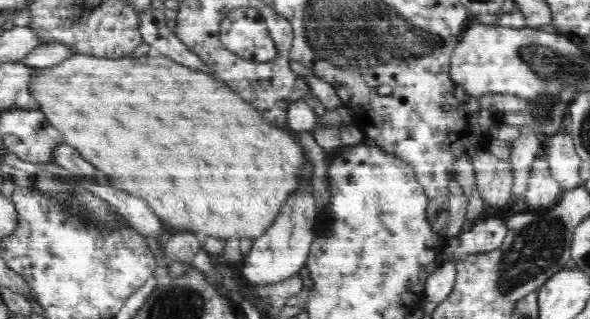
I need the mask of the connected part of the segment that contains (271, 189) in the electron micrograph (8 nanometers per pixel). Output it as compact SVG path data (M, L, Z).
M151 53L147 56L140 57L139 60L129 60L129 58L121 58L121 60L111 60L111 58L93 58L87 54L71 54L71 58L61 61L63 64L55 64L41 70L42 73L38 77L32 79L30 92L39 103L39 109L45 113L45 117L51 126L54 126L64 139L64 142L79 150L79 155L96 169L105 172L111 182L111 185L119 190L129 192L137 198L143 198L151 207L151 210L163 222L166 229L175 231L188 230L189 232L197 232L202 238L211 237L219 240L227 241L229 238L248 238L254 240L263 236L267 228L275 222L275 218L279 216L281 208L285 206L285 202L297 194L299 186L301 186L301 170L305 168L307 161L305 152L299 144L297 138L293 137L289 132L285 132L283 128L273 126L266 118L259 114L259 111L246 100L243 100L237 93L231 91L225 83L213 79L206 75L203 71L195 71L175 62L169 57L161 54Z

